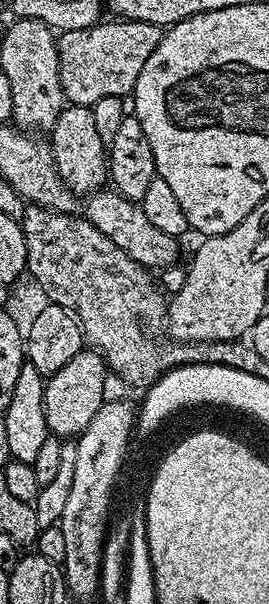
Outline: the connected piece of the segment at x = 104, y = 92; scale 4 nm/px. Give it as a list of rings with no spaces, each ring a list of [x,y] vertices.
[[[100,21],[85,29],[73,29],[58,36],[59,76],[63,98],[77,107],[90,107],[101,97],[127,97],[141,77],[149,53],[157,49],[164,28],[134,21]]]

